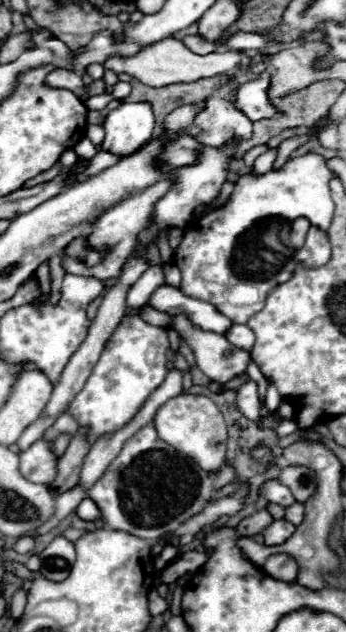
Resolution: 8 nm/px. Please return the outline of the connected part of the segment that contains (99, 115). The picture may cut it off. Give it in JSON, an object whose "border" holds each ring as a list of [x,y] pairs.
{"border":[[[111,101],[103,111],[89,111],[89,113],[87,113],[87,121],[89,121],[89,123],[95,123],[95,125],[101,125],[101,123],[105,121],[105,115],[107,115],[115,105],[117,105],[117,101]]]}

